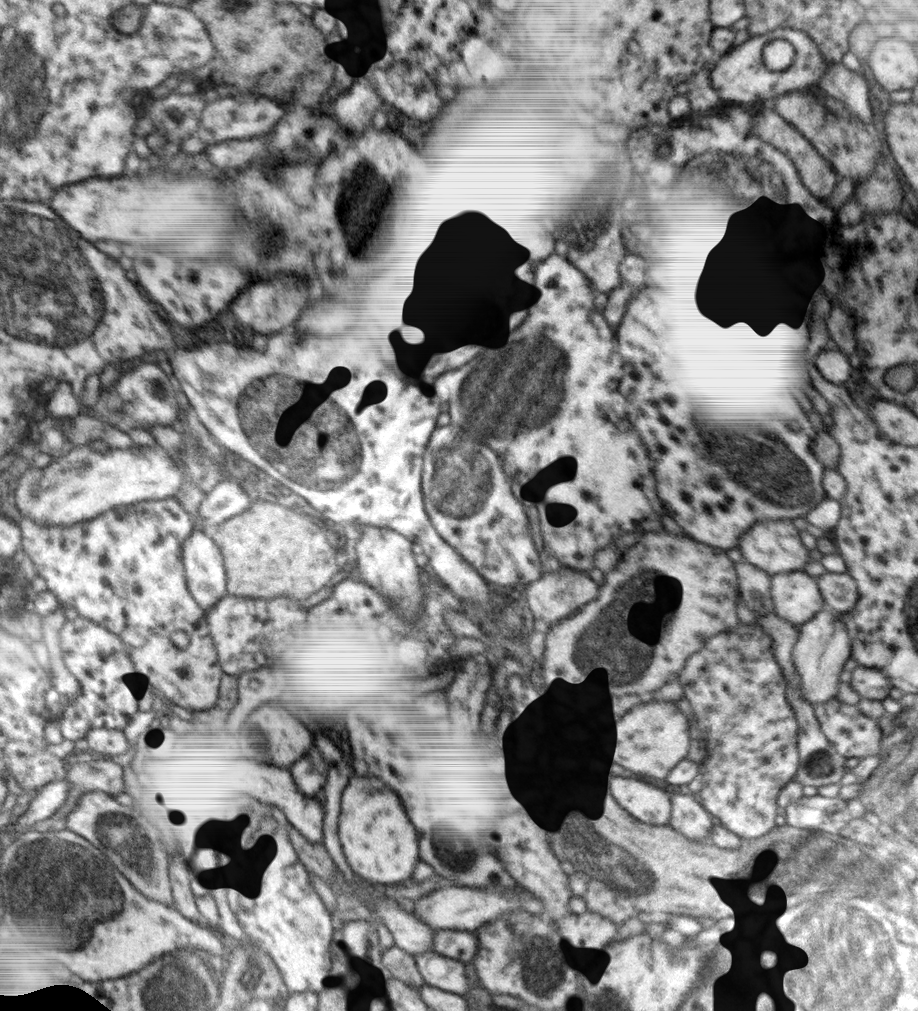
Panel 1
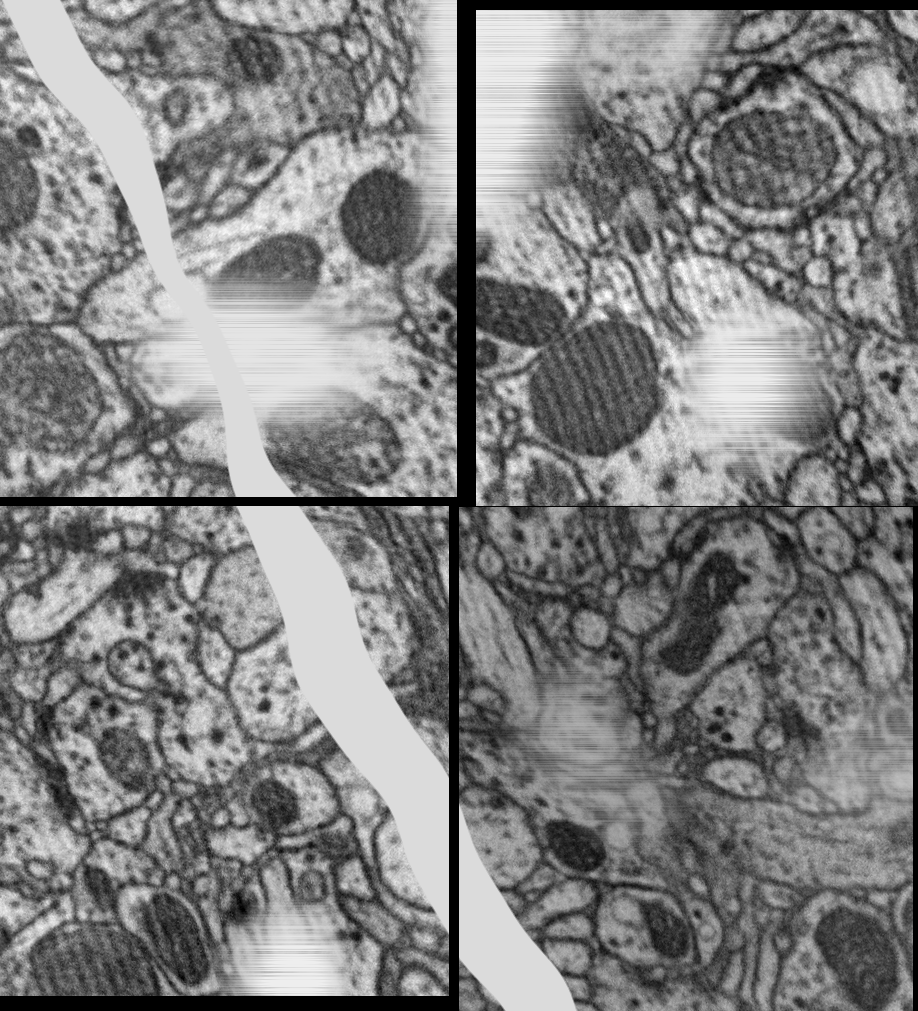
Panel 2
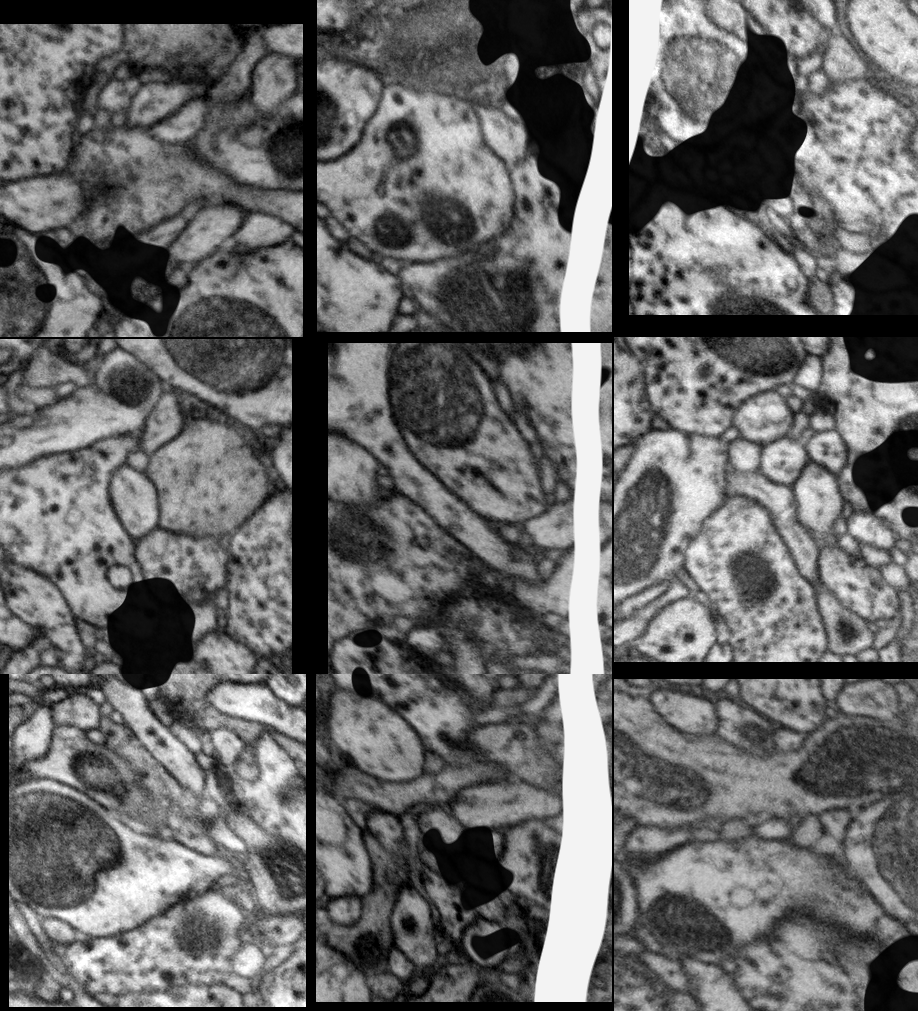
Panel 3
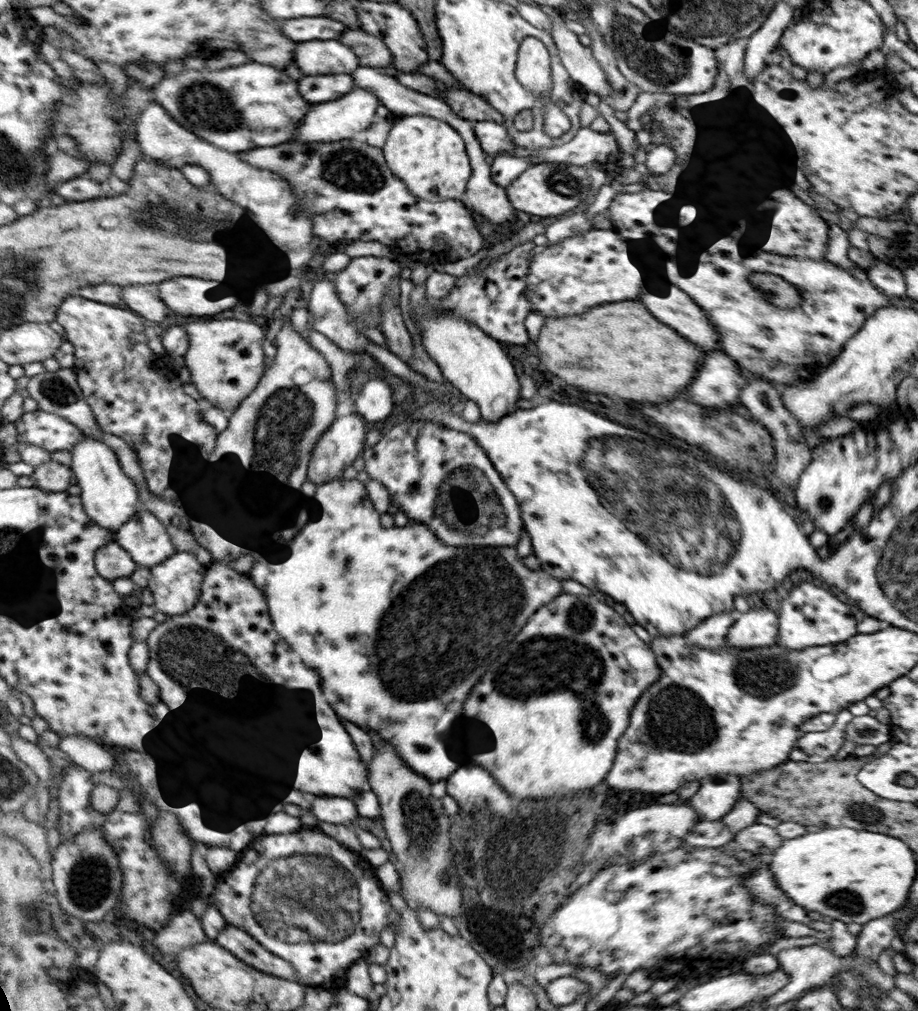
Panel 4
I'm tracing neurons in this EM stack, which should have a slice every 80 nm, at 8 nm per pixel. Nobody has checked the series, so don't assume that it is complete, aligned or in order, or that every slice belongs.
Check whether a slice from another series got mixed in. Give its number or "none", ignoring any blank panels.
none

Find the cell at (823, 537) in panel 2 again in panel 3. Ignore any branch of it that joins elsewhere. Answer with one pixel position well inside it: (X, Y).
(783, 460)

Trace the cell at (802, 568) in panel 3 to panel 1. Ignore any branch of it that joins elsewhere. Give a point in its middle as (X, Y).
(785, 634)

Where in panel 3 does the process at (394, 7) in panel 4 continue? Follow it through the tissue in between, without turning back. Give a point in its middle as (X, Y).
(388, 830)

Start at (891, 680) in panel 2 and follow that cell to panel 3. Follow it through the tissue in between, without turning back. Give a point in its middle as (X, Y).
(820, 505)

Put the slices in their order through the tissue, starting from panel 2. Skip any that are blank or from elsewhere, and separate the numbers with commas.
2, 4, 1, 3

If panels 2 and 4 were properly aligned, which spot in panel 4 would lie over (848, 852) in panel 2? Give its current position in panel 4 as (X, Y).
(50, 253)

